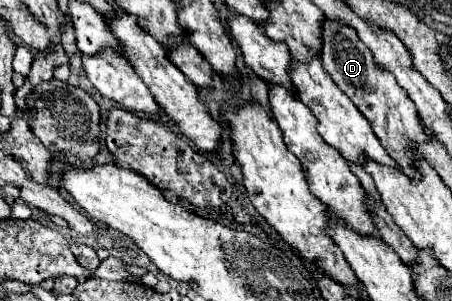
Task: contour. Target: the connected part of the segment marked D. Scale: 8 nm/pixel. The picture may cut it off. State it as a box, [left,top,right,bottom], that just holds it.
[321,17,429,179]

